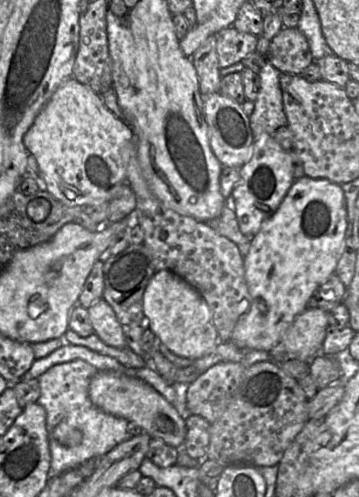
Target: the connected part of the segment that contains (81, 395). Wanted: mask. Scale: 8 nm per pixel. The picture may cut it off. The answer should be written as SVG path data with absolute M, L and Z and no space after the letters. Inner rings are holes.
M84 360L58 363L38 376L40 396L38 403L46 411L46 429L51 453L49 478L67 470L76 468L88 460L97 460L132 435L128 431L128 421L108 414L97 408L89 397L89 385L98 370ZM61 421L66 421L73 428L82 432L82 441L74 447L62 445L54 436L54 428Z

